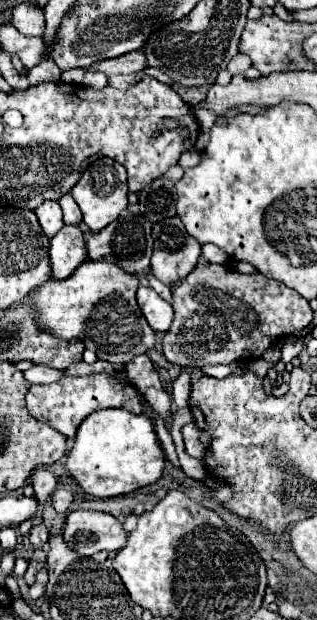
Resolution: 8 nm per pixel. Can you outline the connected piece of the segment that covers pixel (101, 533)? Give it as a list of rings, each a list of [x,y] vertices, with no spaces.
[[[89,510],[69,512],[61,536],[71,550],[83,556],[93,556],[101,550],[117,552],[127,542],[123,524],[115,516]]]

